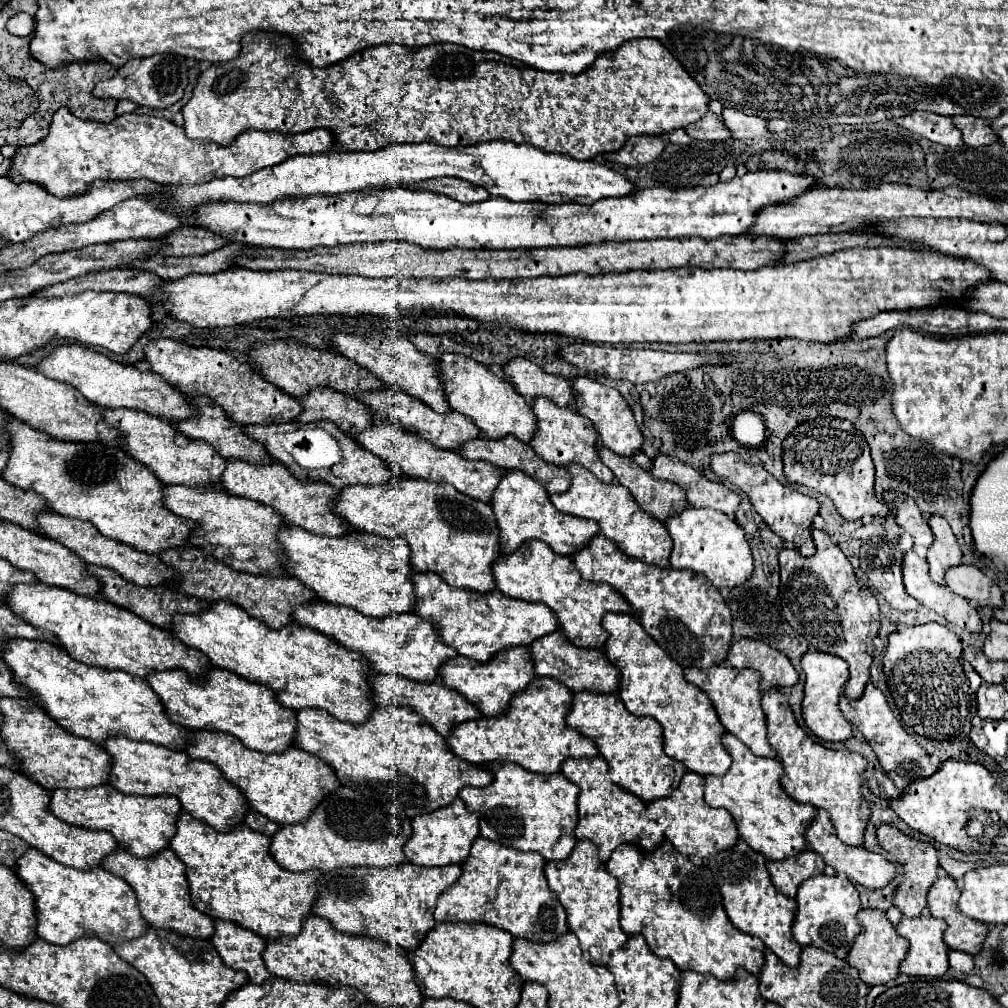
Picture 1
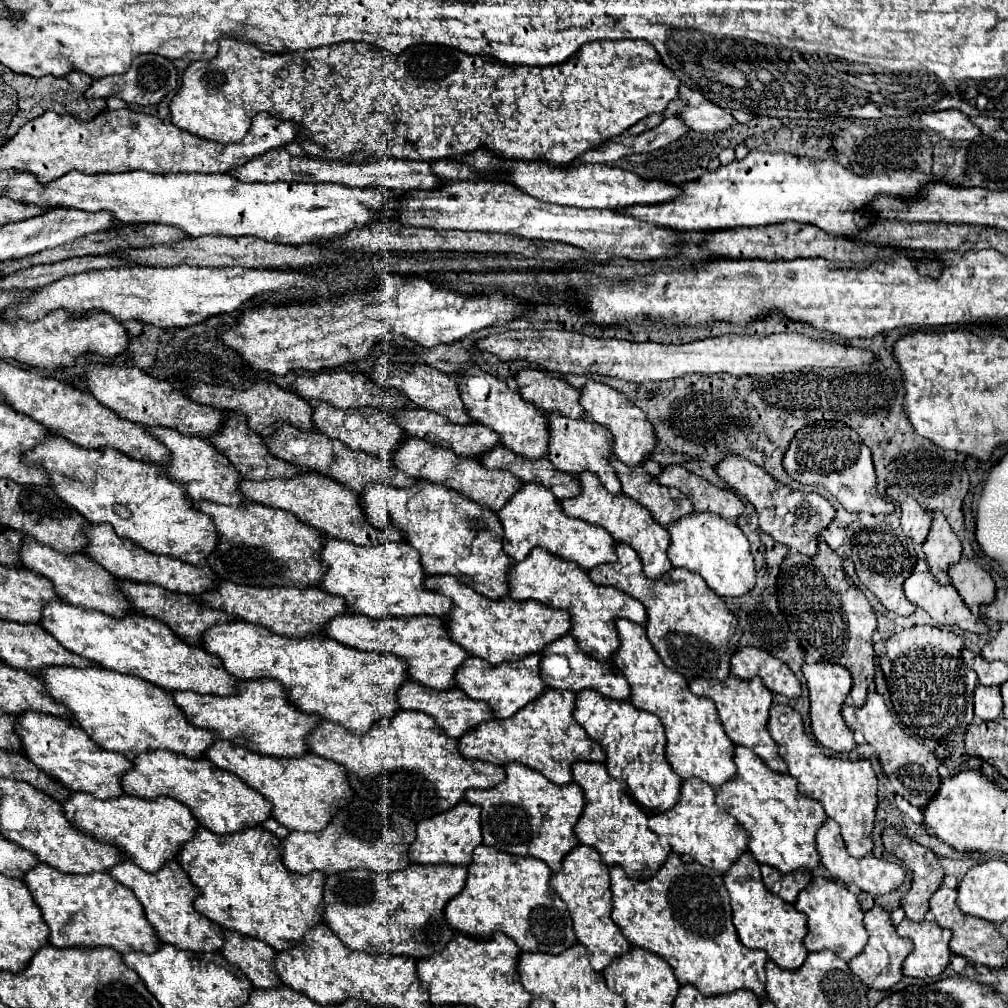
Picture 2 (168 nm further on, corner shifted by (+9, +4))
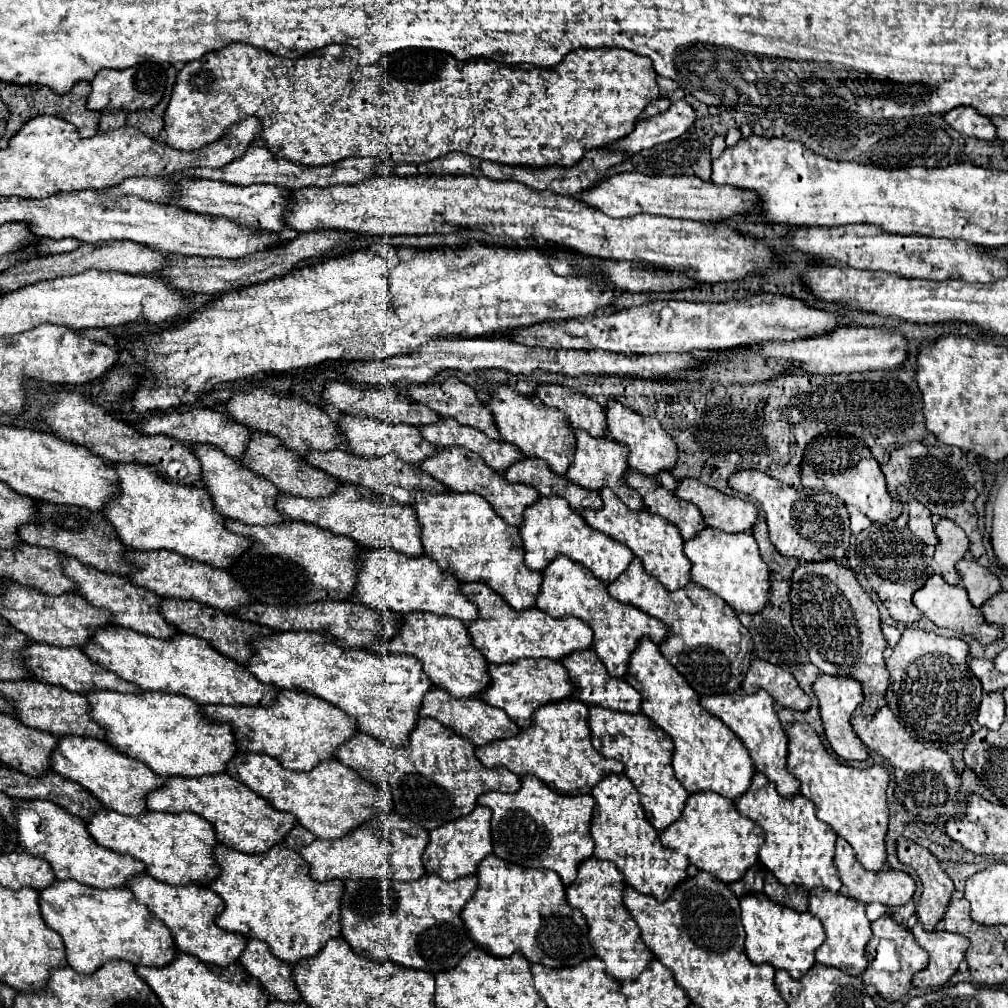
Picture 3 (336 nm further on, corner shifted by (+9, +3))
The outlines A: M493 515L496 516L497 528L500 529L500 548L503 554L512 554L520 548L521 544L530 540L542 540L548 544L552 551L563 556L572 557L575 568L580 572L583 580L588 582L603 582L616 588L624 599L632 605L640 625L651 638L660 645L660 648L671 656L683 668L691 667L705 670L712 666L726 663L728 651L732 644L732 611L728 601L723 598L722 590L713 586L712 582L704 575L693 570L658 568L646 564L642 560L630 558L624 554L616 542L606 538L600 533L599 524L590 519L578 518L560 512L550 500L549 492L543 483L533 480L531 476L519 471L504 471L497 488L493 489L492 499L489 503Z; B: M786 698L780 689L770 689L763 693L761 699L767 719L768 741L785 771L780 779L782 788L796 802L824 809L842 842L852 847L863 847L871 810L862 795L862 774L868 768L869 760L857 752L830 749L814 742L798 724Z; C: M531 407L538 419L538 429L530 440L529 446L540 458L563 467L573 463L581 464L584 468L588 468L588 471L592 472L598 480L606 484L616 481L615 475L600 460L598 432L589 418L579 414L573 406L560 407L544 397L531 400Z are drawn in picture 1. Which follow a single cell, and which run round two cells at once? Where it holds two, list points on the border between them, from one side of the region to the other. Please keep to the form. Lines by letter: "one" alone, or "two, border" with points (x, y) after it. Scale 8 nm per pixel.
A: two, border (599, 533), (594, 535), (586, 545), (570, 556)
B: one
C: one

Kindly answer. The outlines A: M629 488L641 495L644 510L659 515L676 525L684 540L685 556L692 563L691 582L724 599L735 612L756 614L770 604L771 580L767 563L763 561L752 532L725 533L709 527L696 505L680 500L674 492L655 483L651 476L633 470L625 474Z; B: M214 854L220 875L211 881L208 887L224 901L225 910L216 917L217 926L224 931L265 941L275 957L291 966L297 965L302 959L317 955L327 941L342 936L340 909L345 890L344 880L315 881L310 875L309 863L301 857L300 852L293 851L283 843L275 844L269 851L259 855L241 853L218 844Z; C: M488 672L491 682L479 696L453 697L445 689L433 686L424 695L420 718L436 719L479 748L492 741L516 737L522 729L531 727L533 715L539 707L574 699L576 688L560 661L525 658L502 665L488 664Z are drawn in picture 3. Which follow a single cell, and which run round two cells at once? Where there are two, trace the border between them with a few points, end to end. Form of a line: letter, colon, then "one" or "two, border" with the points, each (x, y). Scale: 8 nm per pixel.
A: two, border (708, 526), (705, 526), (695, 536), (684, 541)
B: one
C: two, border (477, 697), (500, 708), (521, 729)

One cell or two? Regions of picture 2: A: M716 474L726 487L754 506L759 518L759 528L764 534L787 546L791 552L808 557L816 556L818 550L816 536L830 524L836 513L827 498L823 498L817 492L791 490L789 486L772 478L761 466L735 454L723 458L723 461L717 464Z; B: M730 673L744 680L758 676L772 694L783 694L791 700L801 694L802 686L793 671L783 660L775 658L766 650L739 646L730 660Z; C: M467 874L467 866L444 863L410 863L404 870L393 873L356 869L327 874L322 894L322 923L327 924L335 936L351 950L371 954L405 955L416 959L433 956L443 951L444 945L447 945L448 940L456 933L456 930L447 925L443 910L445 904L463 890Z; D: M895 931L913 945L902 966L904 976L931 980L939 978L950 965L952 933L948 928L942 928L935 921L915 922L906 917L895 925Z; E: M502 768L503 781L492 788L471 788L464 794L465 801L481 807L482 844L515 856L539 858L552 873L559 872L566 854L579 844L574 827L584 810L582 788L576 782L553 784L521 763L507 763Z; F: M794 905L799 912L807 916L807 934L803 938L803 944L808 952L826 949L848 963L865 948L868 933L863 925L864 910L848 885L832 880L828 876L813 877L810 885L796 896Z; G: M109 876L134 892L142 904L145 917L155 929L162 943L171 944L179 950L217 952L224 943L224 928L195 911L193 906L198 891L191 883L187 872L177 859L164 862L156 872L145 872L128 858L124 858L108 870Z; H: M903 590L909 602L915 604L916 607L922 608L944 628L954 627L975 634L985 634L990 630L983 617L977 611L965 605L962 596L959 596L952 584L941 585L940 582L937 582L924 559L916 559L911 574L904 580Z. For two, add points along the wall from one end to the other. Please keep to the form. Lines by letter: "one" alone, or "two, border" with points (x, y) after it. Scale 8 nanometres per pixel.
A: one
B: one
C: one
D: one
E: one
F: one
G: one
H: one

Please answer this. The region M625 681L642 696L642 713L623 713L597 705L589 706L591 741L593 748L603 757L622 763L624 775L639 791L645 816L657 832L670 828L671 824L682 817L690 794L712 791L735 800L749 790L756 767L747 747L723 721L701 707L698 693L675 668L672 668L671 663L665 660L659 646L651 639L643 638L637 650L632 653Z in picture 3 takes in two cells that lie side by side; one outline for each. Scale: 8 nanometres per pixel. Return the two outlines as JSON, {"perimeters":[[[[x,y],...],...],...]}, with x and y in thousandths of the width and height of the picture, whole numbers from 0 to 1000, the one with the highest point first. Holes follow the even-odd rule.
{"perimeters":[[[[638,633],[627,648],[620,676],[637,690],[637,709],[666,731],[669,737],[667,759],[679,783],[685,788],[706,785],[725,794],[743,784],[750,761],[741,741],[717,715],[695,701],[692,688],[660,655],[646,634]]],[[[592,699],[584,700],[583,716],[588,742],[601,753],[617,757],[620,763],[619,769],[634,785],[636,800],[642,813],[652,825],[665,821],[666,817],[677,811],[685,786],[679,783],[670,770],[667,759],[669,737],[663,727],[659,727],[658,723],[637,707],[618,707]]]]}

